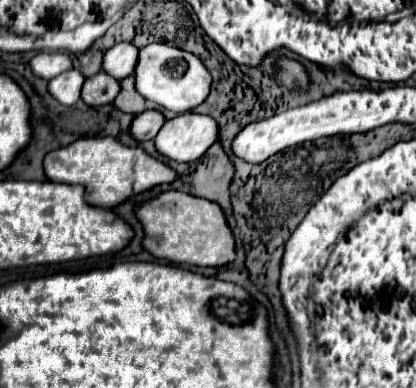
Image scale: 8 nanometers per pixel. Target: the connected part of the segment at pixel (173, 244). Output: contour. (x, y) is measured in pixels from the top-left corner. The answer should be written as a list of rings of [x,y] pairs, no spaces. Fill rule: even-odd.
[[[170,190],[142,204],[136,214],[146,228],[146,250],[160,260],[188,266],[226,266],[236,260],[234,234],[216,202]]]

